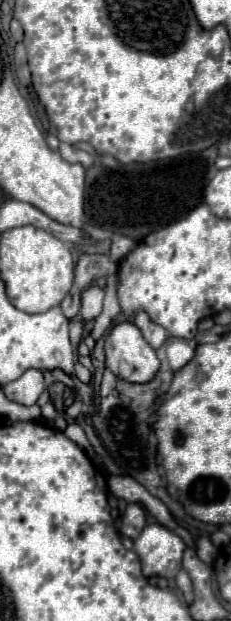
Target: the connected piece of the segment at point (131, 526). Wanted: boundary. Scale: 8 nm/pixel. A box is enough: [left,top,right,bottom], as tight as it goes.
[120,503,146,539]

